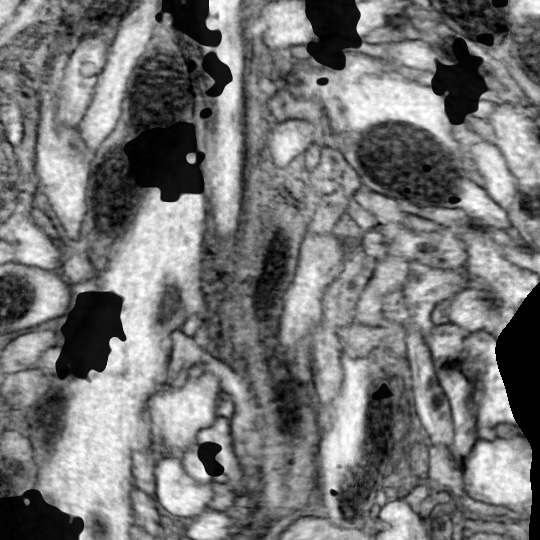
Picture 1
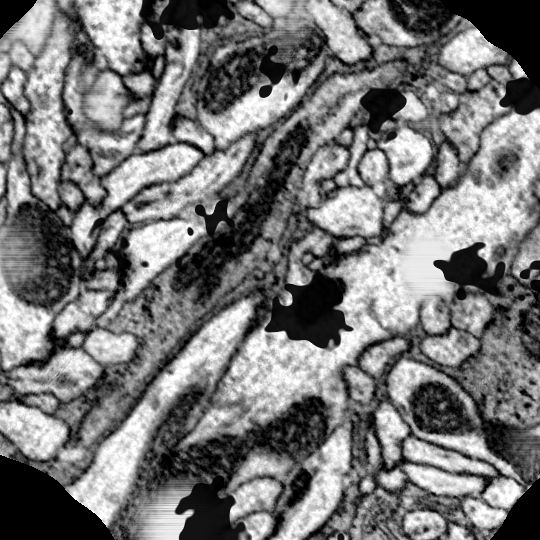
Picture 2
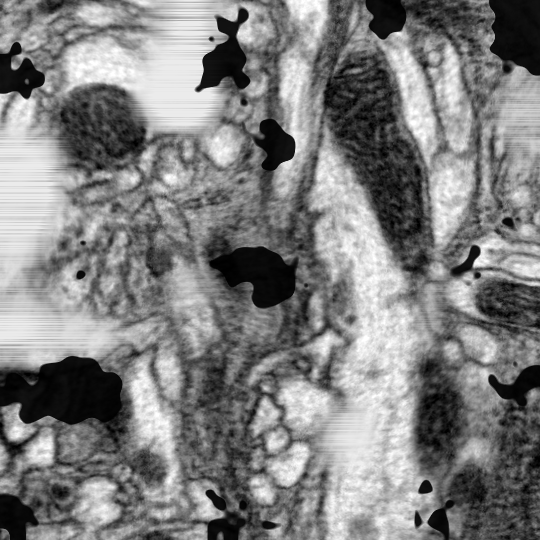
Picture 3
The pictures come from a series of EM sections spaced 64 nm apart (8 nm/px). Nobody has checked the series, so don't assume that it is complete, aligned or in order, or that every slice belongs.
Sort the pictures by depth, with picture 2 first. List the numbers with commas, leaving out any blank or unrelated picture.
2, 1, 3

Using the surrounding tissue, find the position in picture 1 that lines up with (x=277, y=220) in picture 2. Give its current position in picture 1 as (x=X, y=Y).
(x=248, y=337)

